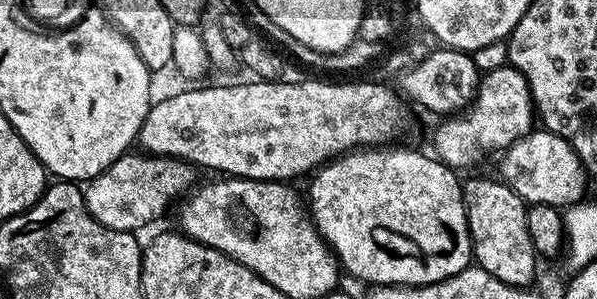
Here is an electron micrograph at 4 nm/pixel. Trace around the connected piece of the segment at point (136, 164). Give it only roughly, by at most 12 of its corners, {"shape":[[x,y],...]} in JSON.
{"shape":[[119,156],[88,180],[95,221],[137,233],[192,192],[182,159]]}

